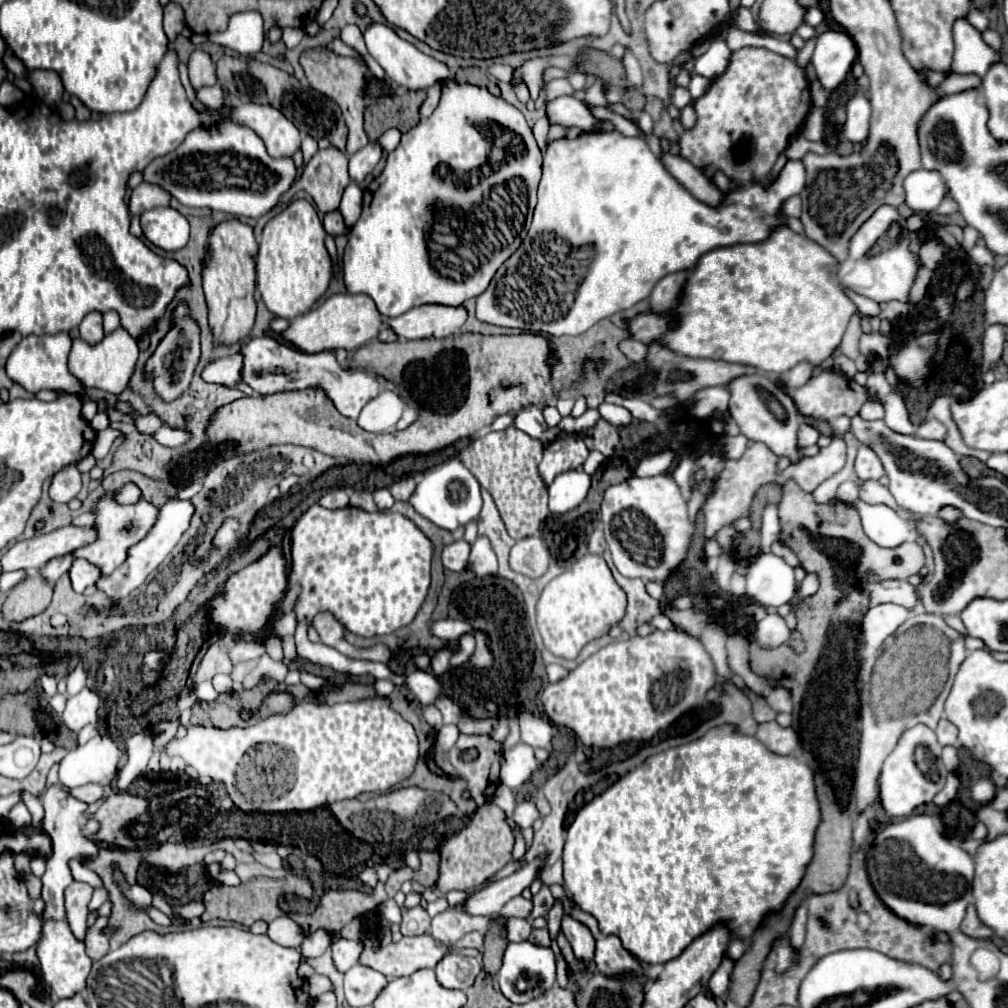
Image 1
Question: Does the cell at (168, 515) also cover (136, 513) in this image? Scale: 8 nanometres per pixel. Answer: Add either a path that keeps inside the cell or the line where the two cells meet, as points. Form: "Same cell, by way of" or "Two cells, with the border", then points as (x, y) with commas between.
Two cells, with the border (121, 566), (125, 562), (126, 557), (128, 557), (128, 551), (137, 542), (145, 538), (150, 527), (157, 520), (158, 507)

